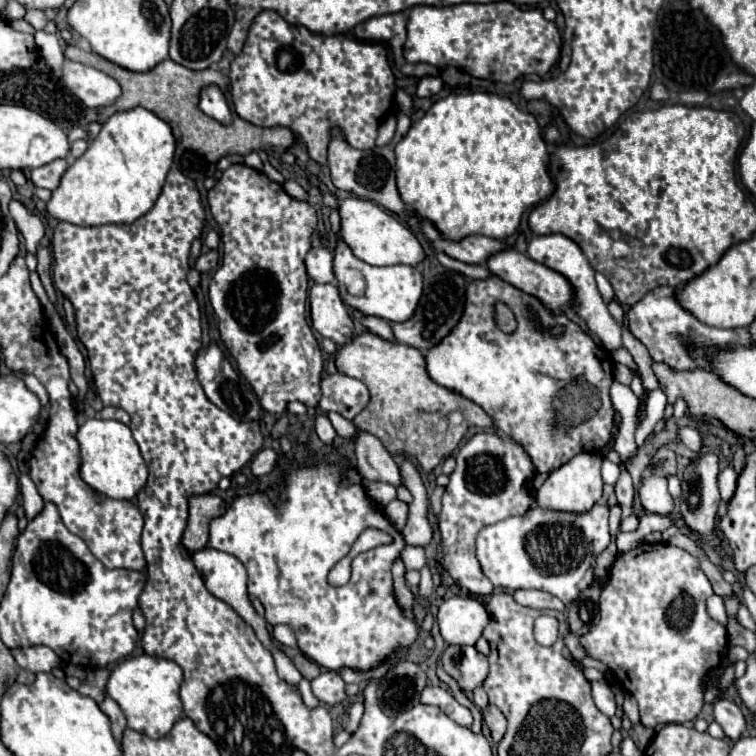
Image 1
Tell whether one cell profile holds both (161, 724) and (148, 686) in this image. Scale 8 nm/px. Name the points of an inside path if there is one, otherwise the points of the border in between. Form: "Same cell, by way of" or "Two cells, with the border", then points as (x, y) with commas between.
Same cell, by way of (159, 704)

